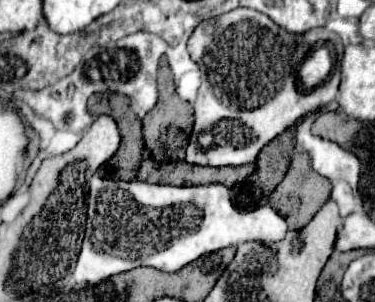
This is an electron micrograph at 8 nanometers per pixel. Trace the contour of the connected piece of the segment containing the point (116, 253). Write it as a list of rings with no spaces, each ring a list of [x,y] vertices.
[[[92,176],[88,182],[88,214],[86,214],[86,232],[82,250],[74,268],[74,280],[82,284],[98,284],[114,274],[134,270],[138,266],[150,266],[164,272],[178,272],[196,258],[218,252],[228,246],[242,242],[280,242],[288,232],[288,224],[278,212],[264,204],[254,212],[236,210],[230,202],[230,190],[220,184],[212,186],[166,186],[166,184],[148,184],[148,182],[116,182]]]

